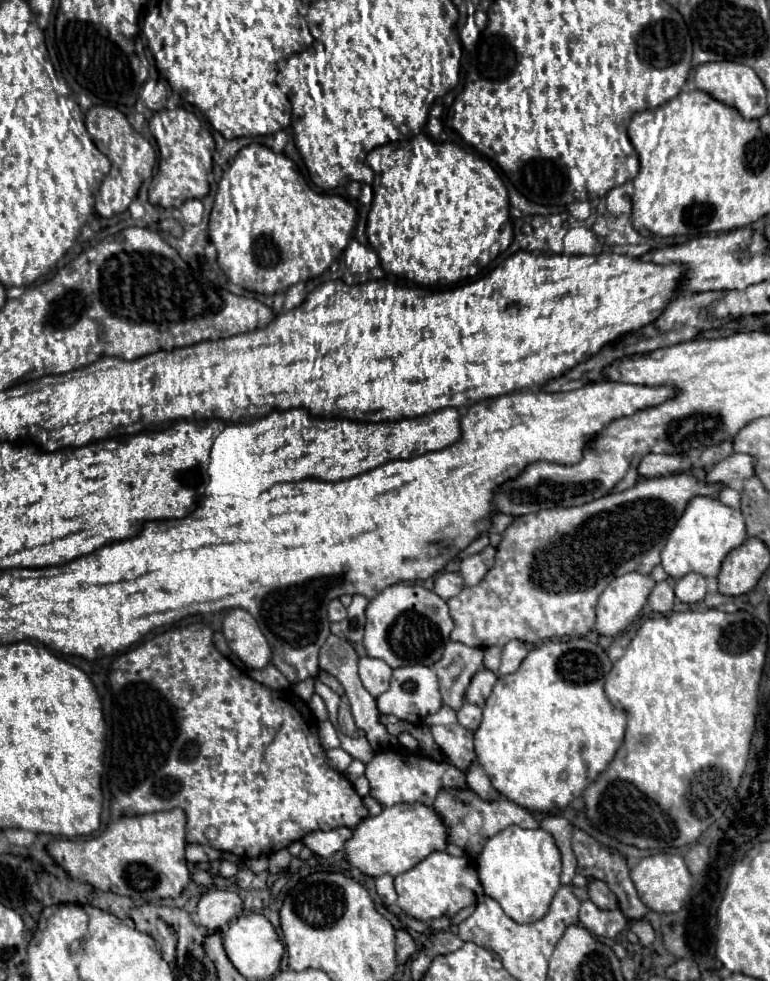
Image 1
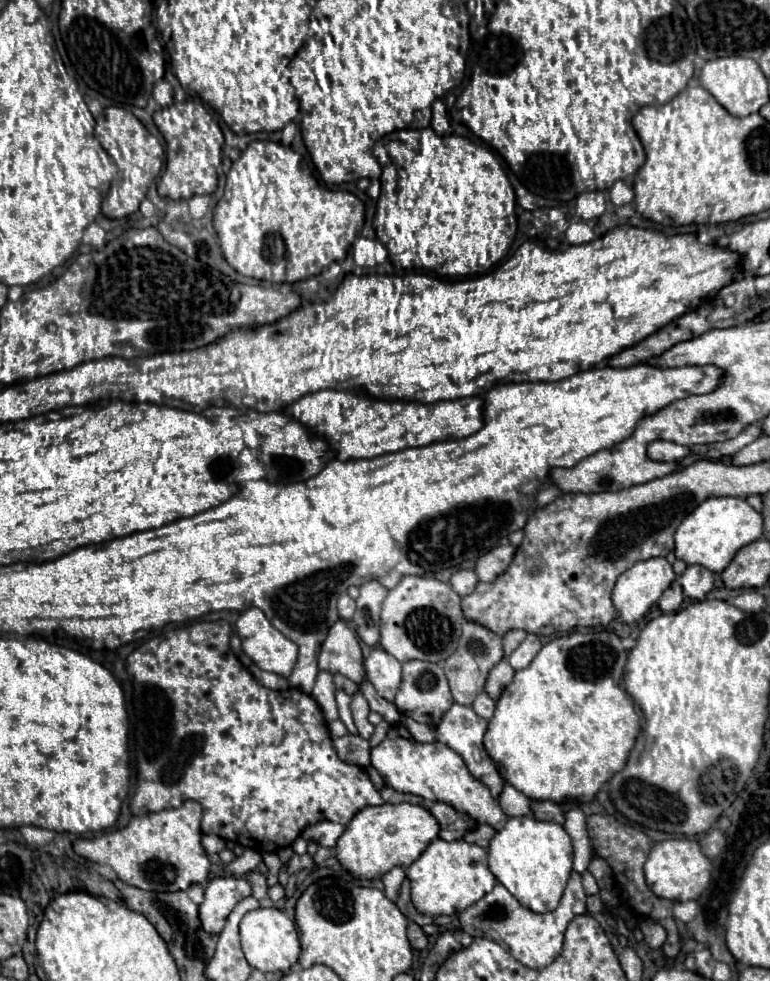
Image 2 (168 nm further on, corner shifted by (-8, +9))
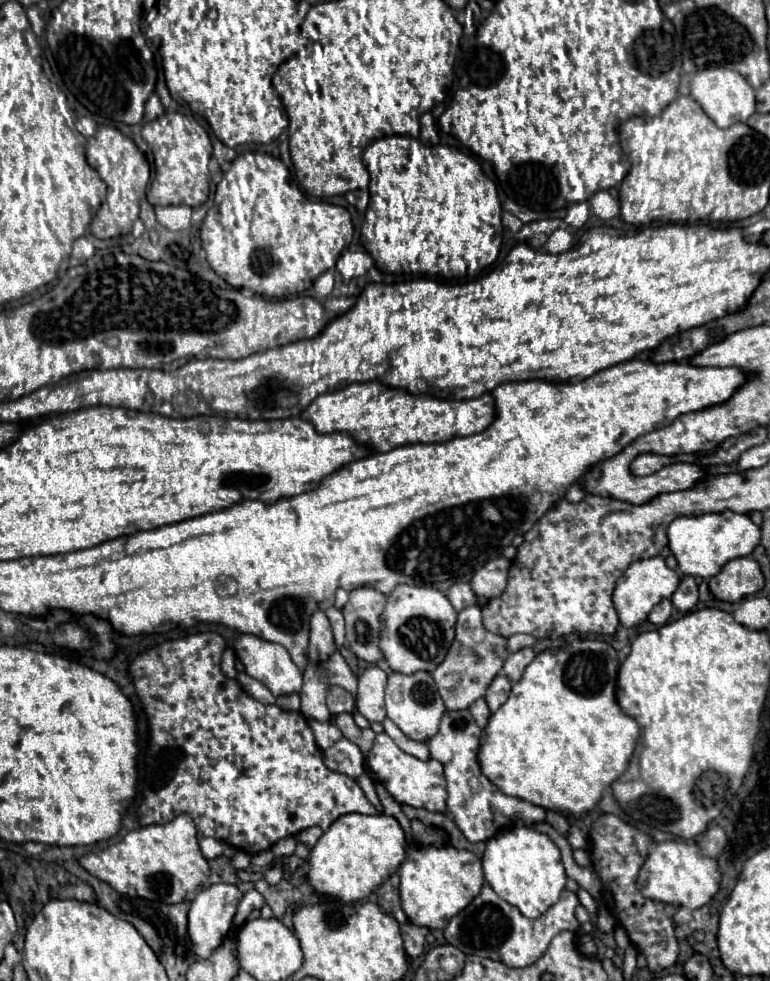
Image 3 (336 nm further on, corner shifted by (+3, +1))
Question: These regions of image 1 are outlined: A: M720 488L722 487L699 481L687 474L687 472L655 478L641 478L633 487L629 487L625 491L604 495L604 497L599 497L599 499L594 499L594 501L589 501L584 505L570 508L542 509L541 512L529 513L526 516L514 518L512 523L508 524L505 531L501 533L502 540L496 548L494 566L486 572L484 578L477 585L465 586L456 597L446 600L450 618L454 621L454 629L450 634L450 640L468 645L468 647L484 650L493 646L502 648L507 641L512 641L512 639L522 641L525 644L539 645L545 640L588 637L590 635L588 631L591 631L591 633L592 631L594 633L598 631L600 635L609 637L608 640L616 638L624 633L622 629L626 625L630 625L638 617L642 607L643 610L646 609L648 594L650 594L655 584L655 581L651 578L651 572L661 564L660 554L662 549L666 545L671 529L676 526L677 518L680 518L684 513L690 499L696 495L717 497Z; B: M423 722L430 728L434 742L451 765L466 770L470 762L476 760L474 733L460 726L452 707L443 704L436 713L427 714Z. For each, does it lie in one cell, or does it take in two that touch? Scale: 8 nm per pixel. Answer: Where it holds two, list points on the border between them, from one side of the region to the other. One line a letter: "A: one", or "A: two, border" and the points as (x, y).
A: two, border (650, 576), (636, 571), (626, 572), (617, 576), (597, 597), (594, 609), (594, 630)
B: one

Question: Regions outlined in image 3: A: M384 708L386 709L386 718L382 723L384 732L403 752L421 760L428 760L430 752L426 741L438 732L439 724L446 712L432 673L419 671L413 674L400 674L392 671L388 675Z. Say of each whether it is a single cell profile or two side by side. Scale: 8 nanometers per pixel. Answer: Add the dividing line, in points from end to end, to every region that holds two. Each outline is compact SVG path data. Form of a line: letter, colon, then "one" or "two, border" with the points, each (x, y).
A: two, border (386, 718), (390, 719), (407, 736), (425, 742)

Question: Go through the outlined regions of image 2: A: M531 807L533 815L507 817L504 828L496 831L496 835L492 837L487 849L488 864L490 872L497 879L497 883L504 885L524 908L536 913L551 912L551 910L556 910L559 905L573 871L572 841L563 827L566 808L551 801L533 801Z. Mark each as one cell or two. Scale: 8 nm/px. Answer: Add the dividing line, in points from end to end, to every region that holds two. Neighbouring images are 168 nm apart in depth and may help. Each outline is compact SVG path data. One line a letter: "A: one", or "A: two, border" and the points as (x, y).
A: two, border (533, 814), (537, 819), (546, 819), (562, 825)

